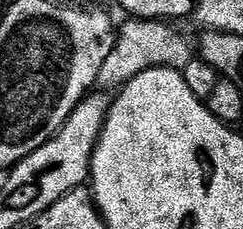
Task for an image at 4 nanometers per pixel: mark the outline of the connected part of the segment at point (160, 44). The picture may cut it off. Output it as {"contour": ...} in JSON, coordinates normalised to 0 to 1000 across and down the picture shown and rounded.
{"contour":[[[556,79],[527,83],[527,92],[510,122],[486,127],[473,210],[449,236],[449,253],[432,253],[432,288],[416,288],[399,354],[412,389],[502,389],[510,367],[531,362],[543,341],[597,306],[630,306],[634,297],[749,301],[761,253],[790,240],[790,197],[782,210],[778,197],[753,192],[749,148],[716,140],[700,100]]]}

